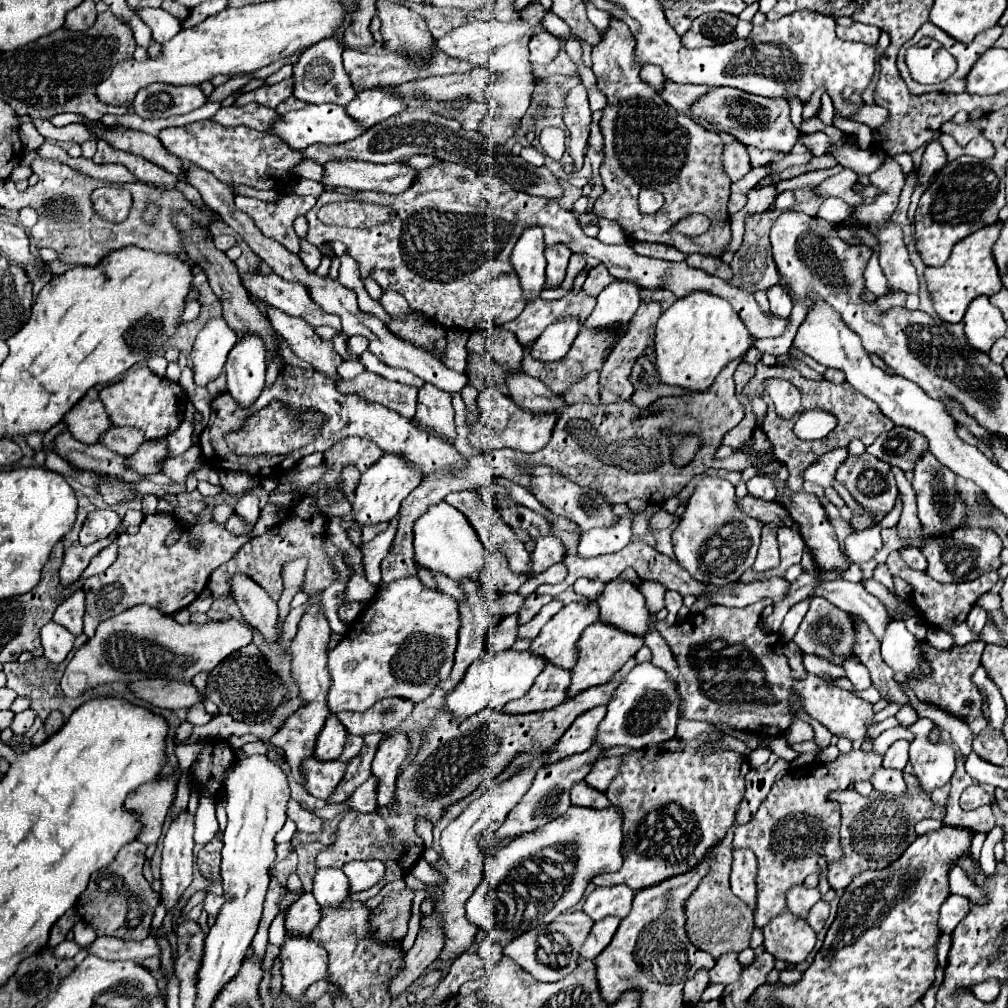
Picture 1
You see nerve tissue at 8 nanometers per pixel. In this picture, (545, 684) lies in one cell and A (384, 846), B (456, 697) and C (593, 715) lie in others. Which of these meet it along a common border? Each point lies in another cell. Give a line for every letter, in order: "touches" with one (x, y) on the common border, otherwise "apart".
A: touches (533, 711)
B: touches (528, 689)
C: apart

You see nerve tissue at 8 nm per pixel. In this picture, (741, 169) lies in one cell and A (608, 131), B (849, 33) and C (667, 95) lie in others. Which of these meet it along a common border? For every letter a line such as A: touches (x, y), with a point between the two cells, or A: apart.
A: touches (723, 165)
B: apart
C: apart

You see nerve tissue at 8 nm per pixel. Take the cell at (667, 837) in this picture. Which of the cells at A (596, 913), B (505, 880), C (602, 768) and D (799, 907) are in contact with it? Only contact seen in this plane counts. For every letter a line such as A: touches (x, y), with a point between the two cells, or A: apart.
A: touches (618, 883)
B: touches (622, 843)
C: touches (616, 774)
D: apart

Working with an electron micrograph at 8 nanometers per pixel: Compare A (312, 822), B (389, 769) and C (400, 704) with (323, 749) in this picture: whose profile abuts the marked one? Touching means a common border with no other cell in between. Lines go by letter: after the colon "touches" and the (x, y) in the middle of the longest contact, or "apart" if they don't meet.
A: apart
B: apart
C: touches (342, 724)

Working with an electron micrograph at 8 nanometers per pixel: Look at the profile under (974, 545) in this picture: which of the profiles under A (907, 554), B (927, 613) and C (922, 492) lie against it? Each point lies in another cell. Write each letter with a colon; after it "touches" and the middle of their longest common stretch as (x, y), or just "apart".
A: touches (924, 557)
B: touches (957, 582)
C: touches (942, 534)

